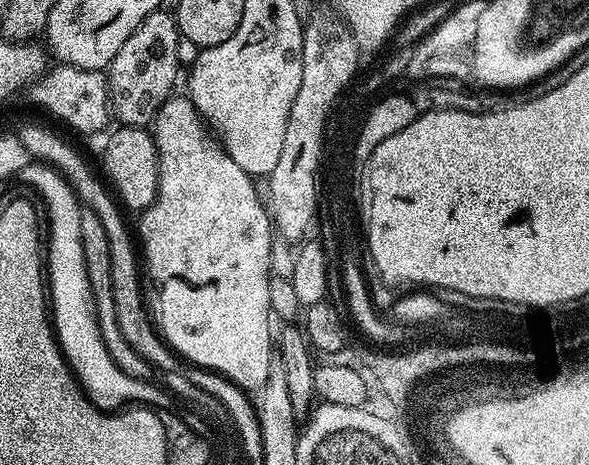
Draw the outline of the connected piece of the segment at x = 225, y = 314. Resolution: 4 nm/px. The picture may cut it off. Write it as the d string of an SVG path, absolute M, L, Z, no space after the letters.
M187 96L169 97L157 110L150 125L150 132L156 138L156 150L160 160L160 178L156 188L156 198L139 214L141 217L138 241L142 246L142 261L146 266L147 280L148 277L152 280L152 294L149 292L146 297L147 304L150 306L151 320L154 322L155 328L162 334L164 341L180 357L182 355L186 360L192 361L188 363L214 373L223 373L232 384L239 385L245 391L253 391L252 389L260 391L268 382L268 376L274 364L274 329L272 333L274 317L270 301L270 283L268 282L271 249L274 242L274 224L269 210L266 208L261 194L260 197L256 194L257 182L252 174L247 173L242 167L238 167L238 163L234 163L234 159L230 159L230 155L224 150L223 145L206 128L200 113L192 106L192 102Z

